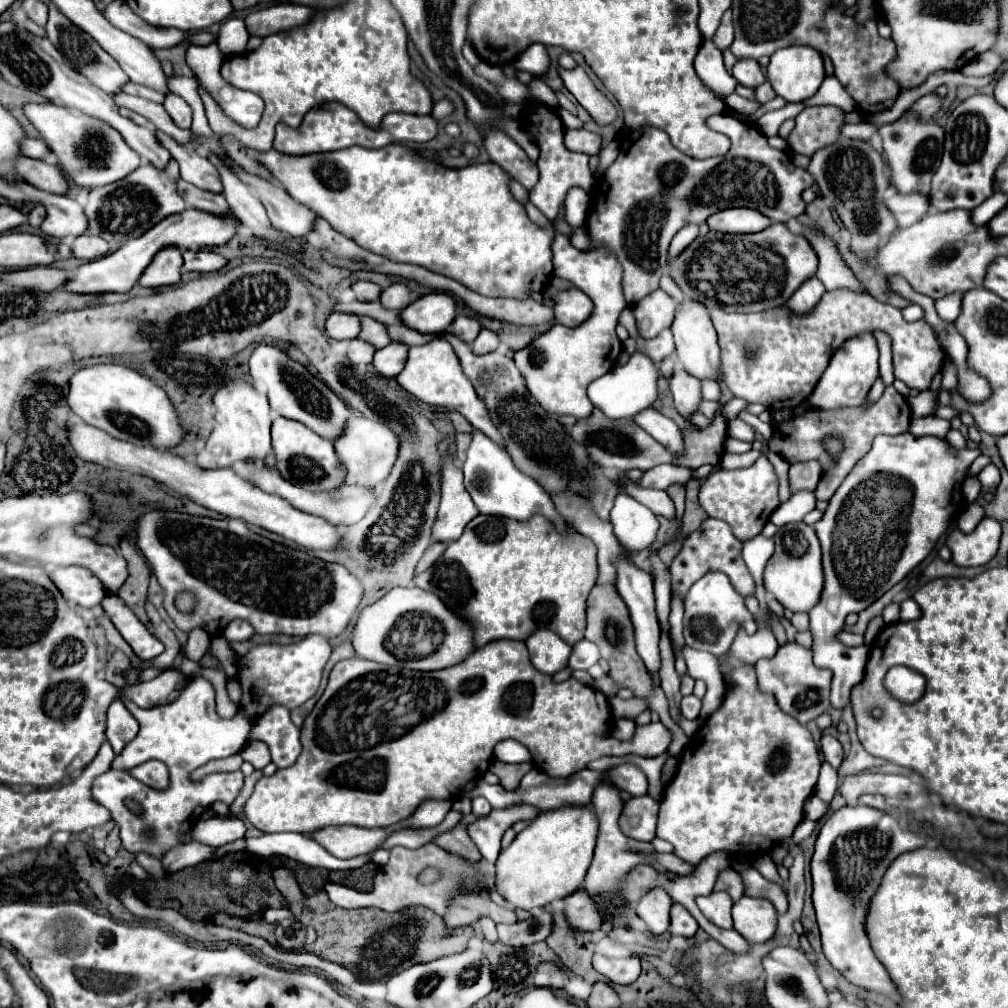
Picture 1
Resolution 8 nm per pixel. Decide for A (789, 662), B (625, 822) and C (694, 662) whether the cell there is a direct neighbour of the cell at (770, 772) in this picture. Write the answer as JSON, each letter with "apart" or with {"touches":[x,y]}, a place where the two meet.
{"A":{"touches":[776,699]},"B":{"touches":[657,818]},"C":{"touches":[718,705]}}

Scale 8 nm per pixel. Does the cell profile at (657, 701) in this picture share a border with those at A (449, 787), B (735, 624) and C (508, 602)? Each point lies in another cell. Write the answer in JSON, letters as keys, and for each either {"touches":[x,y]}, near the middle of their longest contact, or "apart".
{"A":{"touches":[670,734]},"B":"apart","C":{"touches":[585,610]}}

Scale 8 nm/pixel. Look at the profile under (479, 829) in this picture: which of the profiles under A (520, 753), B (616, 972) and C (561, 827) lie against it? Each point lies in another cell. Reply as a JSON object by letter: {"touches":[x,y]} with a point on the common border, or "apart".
{"A":"apart","B":"apart","C":{"touches":[497,856]}}

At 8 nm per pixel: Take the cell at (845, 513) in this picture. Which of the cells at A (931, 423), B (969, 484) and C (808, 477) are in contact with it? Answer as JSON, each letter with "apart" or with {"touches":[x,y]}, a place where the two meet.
{"A":{"touches":[925,435]},"B":{"touches":[961,491]},"C":"apart"}

